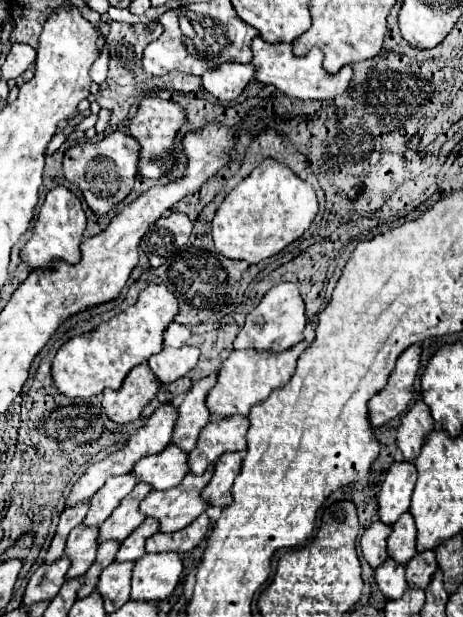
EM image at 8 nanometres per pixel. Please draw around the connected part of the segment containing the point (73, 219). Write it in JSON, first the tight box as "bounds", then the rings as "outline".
{"bounds":[20,187,86,269],"outline":[[[66,187],[52,189],[38,213],[36,227],[32,239],[24,245],[20,257],[24,263],[28,263],[32,269],[50,269],[54,261],[66,261],[66,263],[78,263],[80,259],[80,241],[82,233],[86,229],[86,215],[82,211],[80,199],[68,191]]]}

